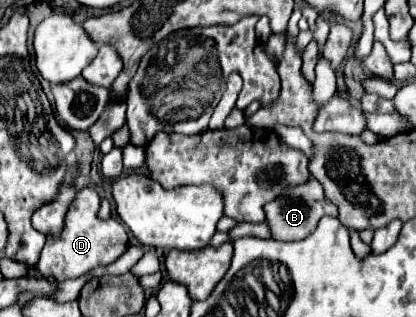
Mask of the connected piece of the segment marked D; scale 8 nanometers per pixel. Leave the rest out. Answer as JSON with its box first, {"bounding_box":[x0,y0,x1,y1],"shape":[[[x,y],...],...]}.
{"bounding_box":[37,190,127,282],"shape":[[[81,190],[77,198],[69,204],[69,210],[65,214],[65,226],[61,234],[49,234],[45,248],[41,250],[41,258],[37,262],[37,270],[45,276],[55,276],[59,282],[67,278],[79,278],[85,272],[93,270],[95,266],[107,266],[115,262],[125,250],[127,250],[127,230],[121,222],[115,218],[101,222],[97,220],[99,210],[99,194],[95,190]]]}

